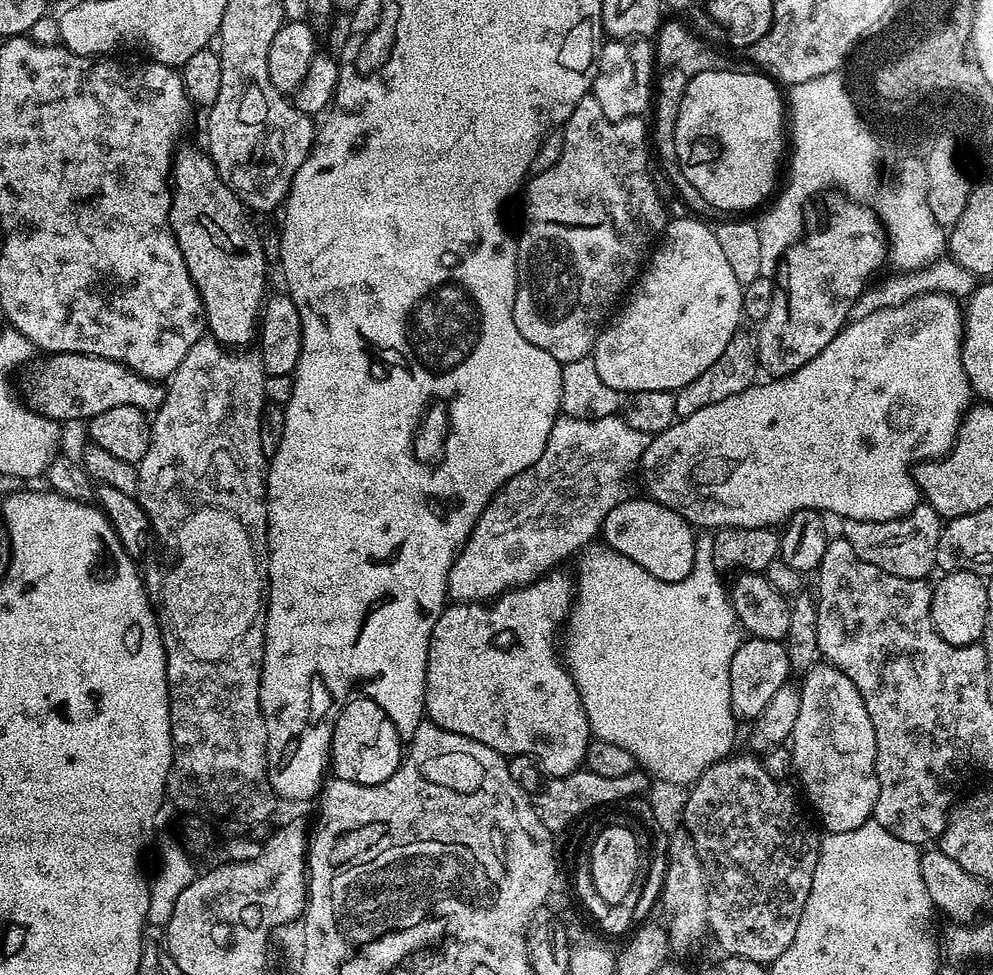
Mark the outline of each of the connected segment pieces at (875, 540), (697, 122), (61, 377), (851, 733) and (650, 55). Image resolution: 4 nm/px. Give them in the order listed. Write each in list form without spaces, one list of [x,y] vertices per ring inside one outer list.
[[[927,502],[917,504],[913,512],[907,512],[896,520],[849,520],[845,519],[844,536],[847,547],[859,560],[870,562],[878,566],[878,570],[886,570],[886,574],[894,574],[898,578],[910,578],[911,580],[923,580],[931,577],[931,572],[936,568],[936,551],[938,550],[938,538],[942,527],[942,518]]]
[[[756,70],[728,71],[699,72],[685,83],[676,119],[677,154],[682,174],[702,194],[702,198],[716,207],[720,214],[744,214],[747,208],[759,209],[777,187],[776,159],[786,152],[786,104],[783,99],[780,101],[781,89],[771,76]]]
[[[57,352],[49,355],[48,360],[36,372],[32,385],[28,388],[28,400],[33,412],[44,416],[47,420],[65,422],[64,420],[81,420],[87,422],[92,417],[102,414],[105,410],[114,410],[114,406],[134,406],[141,408],[145,414],[155,414],[164,401],[165,385],[160,382],[146,380],[144,377],[131,372],[130,369],[114,362],[96,356],[83,356],[73,352]]]
[[[827,662],[814,664],[805,672],[804,679],[806,680],[800,684],[798,718],[795,719],[795,729],[792,731],[790,737],[794,766],[808,794],[809,800],[817,812],[823,817],[822,822],[826,826],[825,829],[829,833],[854,830],[854,828],[860,827],[866,820],[871,819],[871,816],[875,813],[878,790],[880,789],[880,783],[877,780],[876,774],[876,735],[874,734],[873,723],[870,722],[870,716],[866,713],[865,702],[862,701],[862,696],[858,693],[857,687],[854,686],[850,678],[846,677],[846,674],[842,674],[842,672],[832,664]]]
[[[612,38],[600,49],[596,79],[591,95],[595,107],[608,120],[631,120],[643,117],[654,100],[654,48],[644,38]]]

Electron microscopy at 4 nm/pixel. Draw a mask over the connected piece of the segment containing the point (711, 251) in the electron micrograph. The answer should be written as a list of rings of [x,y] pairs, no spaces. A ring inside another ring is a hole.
[[[685,215],[667,221],[654,251],[647,257],[642,279],[623,301],[624,309],[623,304],[619,309],[620,317],[601,331],[590,353],[599,377],[619,394],[646,390],[676,392],[694,382],[702,370],[714,366],[718,354],[722,354],[722,350],[726,350],[728,343],[738,335],[739,328],[736,327],[744,316],[744,289],[738,278],[734,278],[734,270],[730,270],[730,262],[722,246],[718,246],[715,231],[707,228],[703,219]]]

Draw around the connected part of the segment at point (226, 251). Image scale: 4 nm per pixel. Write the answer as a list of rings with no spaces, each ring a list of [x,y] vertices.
[[[196,146],[181,147],[177,151],[170,173],[170,189],[172,205],[168,211],[168,220],[172,224],[172,233],[186,262],[190,278],[200,295],[207,331],[211,339],[220,344],[233,350],[243,349],[251,345],[248,343],[251,340],[253,343],[257,335],[258,321],[266,299],[264,248],[260,245],[260,236],[256,233],[255,226],[248,221],[248,216],[244,213],[247,212],[246,205],[220,177],[212,176],[207,156],[201,154]]]

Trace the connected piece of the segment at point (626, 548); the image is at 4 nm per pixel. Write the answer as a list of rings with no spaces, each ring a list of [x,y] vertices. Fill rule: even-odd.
[[[629,498],[610,510],[610,514],[604,519],[603,543],[642,566],[652,576],[661,577],[668,584],[678,582],[686,578],[694,566],[697,533],[692,533],[695,532],[693,525],[672,508],[651,498],[643,499]]]

